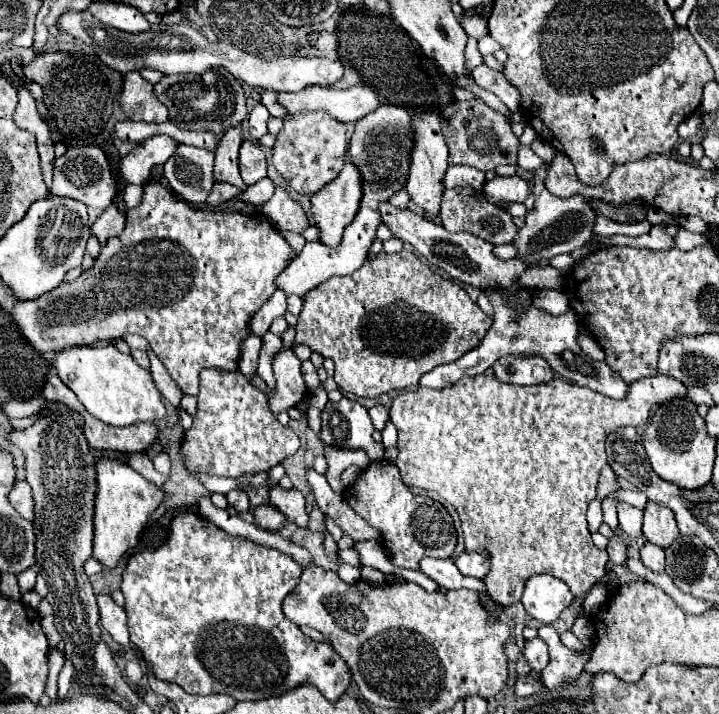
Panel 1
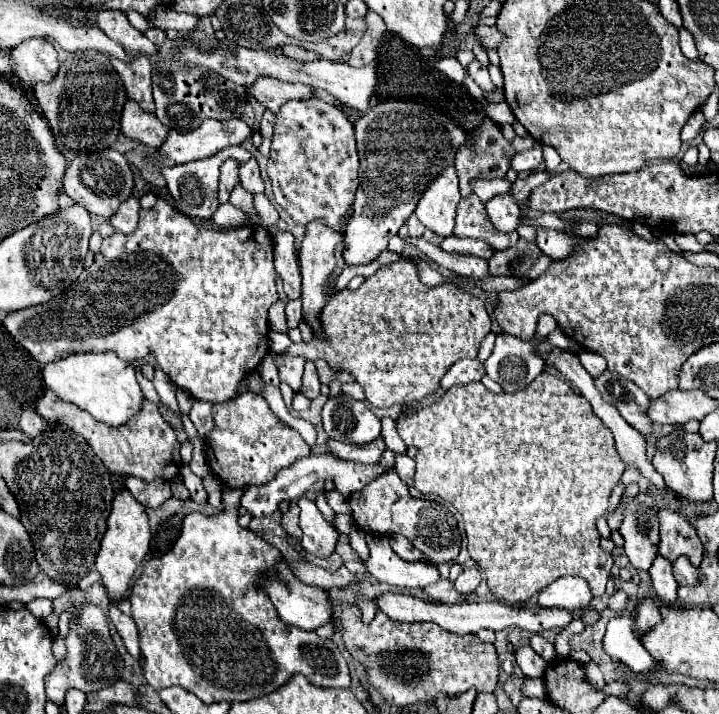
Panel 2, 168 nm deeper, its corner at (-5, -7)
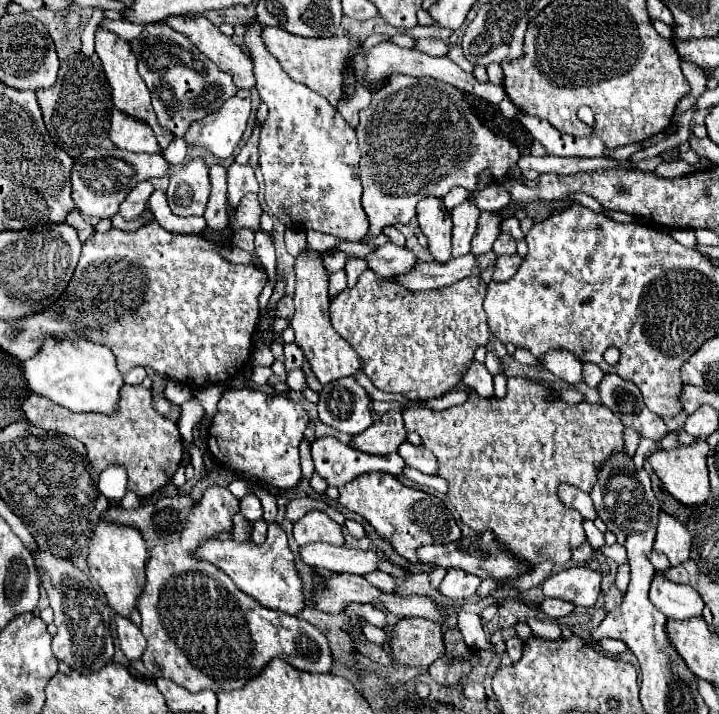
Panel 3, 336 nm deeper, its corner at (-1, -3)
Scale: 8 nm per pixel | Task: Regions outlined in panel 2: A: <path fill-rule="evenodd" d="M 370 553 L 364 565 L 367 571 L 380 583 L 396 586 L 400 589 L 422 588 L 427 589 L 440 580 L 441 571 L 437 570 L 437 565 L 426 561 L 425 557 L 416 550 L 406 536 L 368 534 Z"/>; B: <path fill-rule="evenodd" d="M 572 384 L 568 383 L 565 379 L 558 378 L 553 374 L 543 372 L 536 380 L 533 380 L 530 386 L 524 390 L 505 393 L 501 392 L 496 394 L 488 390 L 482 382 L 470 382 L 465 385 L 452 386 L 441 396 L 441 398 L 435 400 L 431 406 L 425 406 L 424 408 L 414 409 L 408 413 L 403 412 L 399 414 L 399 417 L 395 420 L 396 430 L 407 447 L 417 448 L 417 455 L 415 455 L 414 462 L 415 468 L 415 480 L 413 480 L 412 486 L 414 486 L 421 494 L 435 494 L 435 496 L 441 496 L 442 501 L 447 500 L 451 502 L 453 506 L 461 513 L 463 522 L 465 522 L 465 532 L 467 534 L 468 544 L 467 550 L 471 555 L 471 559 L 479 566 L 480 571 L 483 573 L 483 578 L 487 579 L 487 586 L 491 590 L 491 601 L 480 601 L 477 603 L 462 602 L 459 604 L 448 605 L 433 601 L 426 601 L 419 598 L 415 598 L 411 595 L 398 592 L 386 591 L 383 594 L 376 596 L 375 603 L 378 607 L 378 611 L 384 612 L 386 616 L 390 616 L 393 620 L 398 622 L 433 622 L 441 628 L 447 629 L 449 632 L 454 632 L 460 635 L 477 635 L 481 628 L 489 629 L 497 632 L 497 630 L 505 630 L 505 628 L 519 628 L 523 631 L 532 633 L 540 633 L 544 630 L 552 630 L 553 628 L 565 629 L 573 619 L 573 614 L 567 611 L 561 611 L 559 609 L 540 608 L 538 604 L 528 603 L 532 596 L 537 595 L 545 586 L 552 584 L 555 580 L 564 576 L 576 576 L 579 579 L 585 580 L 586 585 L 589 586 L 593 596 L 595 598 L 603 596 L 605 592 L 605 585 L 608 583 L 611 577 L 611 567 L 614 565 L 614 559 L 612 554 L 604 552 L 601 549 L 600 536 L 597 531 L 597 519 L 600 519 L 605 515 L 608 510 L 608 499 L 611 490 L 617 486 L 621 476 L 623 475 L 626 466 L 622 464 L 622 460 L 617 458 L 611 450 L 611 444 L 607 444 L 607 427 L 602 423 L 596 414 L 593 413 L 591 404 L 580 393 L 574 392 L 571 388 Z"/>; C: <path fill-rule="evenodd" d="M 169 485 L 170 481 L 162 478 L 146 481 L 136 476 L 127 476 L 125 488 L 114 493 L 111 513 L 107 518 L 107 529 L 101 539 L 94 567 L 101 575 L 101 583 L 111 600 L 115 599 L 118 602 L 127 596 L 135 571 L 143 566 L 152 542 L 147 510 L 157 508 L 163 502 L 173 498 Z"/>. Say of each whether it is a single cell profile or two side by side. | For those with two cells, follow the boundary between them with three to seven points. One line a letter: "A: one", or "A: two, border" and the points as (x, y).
A: two, border (389, 536), (390, 547), (401, 558), (409, 561), (425, 561)
B: two, border (493, 600), (507, 604), (527, 603)
C: two, border (125, 487), (140, 503), (148, 508)

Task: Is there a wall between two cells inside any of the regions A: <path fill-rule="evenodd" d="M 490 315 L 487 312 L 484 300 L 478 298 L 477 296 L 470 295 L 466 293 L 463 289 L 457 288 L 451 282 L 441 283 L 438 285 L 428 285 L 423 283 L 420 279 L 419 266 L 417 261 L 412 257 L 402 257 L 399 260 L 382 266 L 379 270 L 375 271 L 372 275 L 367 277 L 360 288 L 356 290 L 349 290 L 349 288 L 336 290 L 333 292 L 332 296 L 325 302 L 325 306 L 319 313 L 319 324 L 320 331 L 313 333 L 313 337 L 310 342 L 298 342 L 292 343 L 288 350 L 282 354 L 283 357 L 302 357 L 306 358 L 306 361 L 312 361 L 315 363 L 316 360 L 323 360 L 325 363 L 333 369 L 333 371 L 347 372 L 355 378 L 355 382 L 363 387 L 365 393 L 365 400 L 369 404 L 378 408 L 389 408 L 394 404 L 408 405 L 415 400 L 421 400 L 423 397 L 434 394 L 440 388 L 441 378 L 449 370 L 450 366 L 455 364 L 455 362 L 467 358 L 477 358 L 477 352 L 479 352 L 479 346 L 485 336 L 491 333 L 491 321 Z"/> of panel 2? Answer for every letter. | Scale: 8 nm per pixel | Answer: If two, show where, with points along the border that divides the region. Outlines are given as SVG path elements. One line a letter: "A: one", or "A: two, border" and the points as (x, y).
A: one

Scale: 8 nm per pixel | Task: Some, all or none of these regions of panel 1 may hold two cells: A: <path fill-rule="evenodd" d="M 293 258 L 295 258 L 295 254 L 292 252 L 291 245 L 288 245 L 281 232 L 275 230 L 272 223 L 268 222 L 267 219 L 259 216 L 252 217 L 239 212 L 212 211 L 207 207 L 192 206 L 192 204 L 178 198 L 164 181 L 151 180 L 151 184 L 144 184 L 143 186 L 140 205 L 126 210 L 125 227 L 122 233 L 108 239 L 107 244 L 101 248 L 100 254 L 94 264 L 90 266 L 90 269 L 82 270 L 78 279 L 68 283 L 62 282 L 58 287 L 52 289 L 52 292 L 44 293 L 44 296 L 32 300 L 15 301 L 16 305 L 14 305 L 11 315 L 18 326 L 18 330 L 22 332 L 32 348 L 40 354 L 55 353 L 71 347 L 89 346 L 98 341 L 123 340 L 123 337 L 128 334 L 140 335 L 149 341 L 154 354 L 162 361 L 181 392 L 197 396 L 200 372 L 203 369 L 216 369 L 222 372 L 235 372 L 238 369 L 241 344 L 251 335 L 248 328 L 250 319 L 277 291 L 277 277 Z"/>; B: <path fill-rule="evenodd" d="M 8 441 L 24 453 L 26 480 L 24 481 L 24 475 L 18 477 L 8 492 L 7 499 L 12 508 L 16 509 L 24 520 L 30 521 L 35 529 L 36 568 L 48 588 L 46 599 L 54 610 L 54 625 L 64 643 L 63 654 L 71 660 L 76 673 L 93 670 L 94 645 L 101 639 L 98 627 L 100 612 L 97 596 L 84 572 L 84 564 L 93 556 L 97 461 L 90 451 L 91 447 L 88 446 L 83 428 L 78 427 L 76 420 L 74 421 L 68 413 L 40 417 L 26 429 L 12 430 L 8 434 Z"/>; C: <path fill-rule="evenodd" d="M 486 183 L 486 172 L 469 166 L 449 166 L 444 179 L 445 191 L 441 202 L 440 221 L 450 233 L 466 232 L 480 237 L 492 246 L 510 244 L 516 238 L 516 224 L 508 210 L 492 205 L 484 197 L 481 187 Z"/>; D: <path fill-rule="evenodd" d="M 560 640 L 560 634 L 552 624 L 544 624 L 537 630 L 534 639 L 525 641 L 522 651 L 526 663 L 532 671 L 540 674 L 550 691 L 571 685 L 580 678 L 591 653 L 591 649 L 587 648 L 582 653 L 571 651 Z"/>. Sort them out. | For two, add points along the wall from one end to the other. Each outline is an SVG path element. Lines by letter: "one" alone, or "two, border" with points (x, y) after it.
A: one
B: two, border (25, 480), (31, 489), (33, 500), (32, 512), (34, 515), (31, 521)
C: two, border (445, 189), (458, 185), (471, 186), (480, 190)
D: two, border (537, 635), (546, 645), (548, 655), (547, 662), (539, 673)

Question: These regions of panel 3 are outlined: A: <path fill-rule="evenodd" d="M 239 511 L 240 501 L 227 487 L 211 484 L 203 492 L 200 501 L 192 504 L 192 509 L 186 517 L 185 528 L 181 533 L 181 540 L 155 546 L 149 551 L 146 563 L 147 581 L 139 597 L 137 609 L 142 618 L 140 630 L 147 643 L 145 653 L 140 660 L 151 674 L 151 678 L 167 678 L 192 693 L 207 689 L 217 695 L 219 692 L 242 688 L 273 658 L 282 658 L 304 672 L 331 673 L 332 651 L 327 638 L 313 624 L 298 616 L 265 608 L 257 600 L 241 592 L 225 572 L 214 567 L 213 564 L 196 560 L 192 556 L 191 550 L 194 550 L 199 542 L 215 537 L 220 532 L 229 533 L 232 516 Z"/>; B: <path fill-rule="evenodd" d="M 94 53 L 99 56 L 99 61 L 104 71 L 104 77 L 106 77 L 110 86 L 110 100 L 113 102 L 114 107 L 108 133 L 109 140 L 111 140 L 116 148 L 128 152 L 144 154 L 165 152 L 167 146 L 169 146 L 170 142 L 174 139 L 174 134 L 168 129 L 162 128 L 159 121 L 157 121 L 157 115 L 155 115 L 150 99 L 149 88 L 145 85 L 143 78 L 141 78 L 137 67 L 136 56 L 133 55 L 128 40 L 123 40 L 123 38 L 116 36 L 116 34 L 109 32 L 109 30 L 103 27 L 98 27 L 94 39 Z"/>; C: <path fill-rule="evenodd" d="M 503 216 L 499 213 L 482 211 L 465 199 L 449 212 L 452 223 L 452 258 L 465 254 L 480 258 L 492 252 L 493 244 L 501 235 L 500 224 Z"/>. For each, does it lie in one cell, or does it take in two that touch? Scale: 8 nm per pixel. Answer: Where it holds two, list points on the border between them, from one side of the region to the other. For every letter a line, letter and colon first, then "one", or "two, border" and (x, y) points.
A: one
B: two, border (114, 109), (123, 111), (131, 118), (139, 119), (143, 122), (156, 140), (159, 151)
C: two, border (482, 211), (479, 214), (477, 225), (471, 238), (470, 253)

